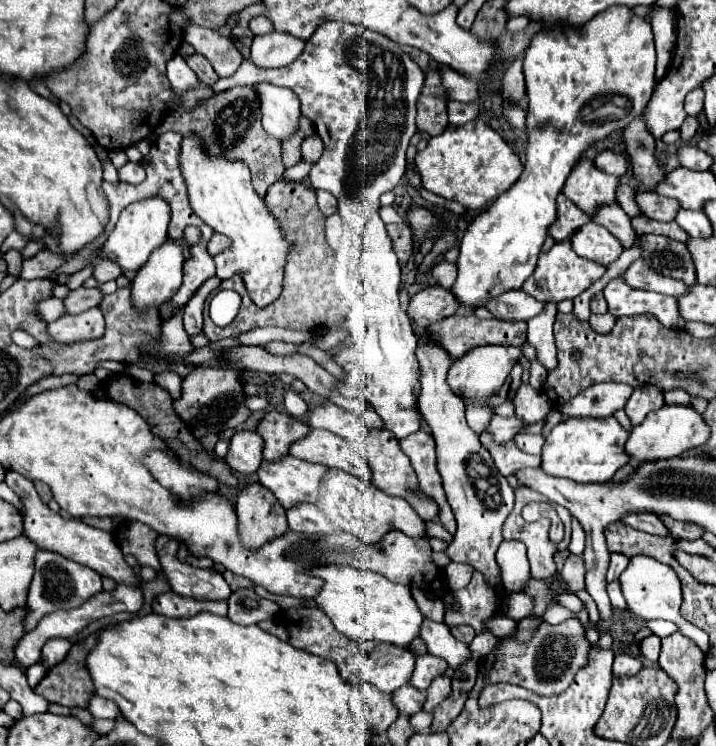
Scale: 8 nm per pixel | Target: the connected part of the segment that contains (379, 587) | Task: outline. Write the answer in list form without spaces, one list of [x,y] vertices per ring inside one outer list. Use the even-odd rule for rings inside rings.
[[[320,565],[308,569],[310,575],[324,579],[322,591],[314,597],[318,609],[322,609],[334,627],[350,639],[386,641],[392,645],[406,647],[414,637],[418,637],[420,623],[424,615],[410,597],[406,585],[388,581],[384,575],[374,571],[362,571],[348,565]]]

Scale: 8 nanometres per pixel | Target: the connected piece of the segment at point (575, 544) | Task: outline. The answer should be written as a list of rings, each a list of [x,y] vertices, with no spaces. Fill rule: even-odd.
[[[572,517],[572,533],[568,550],[571,554],[582,555],[585,549],[586,533],[579,521]]]

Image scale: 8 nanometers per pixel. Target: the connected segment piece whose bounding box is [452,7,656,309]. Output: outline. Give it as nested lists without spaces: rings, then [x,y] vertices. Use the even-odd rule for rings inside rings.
[[[610,7],[582,27],[552,27],[538,31],[524,53],[526,77],[526,165],[520,179],[502,193],[492,207],[482,211],[468,227],[460,245],[458,279],[452,293],[466,307],[482,307],[486,299],[508,289],[520,289],[534,273],[538,253],[548,237],[548,227],[556,223],[556,197],[562,191],[570,171],[582,159],[590,145],[606,139],[614,131],[622,131],[636,115],[644,111],[654,91],[654,35],[646,19],[634,15],[628,7]]]

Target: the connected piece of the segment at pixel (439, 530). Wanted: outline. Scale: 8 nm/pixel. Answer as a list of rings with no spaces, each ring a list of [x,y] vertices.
[[[426,523],[426,527],[428,527],[428,535],[430,537],[440,537],[440,539],[444,539],[446,543],[450,543],[452,539],[454,539],[454,535],[452,533],[448,533],[446,531],[446,527],[442,527],[442,523]]]

